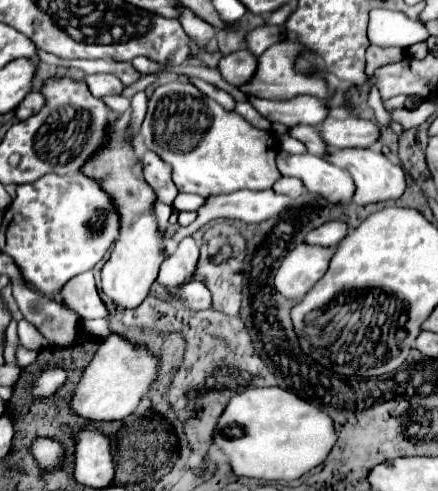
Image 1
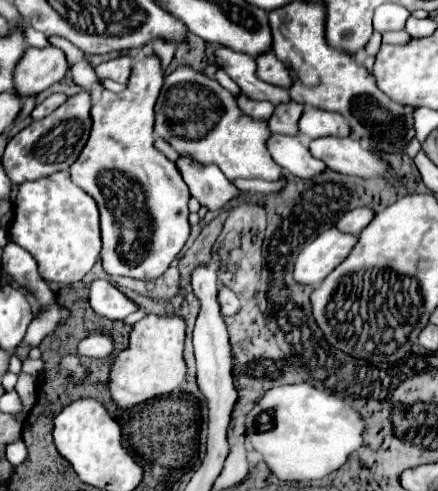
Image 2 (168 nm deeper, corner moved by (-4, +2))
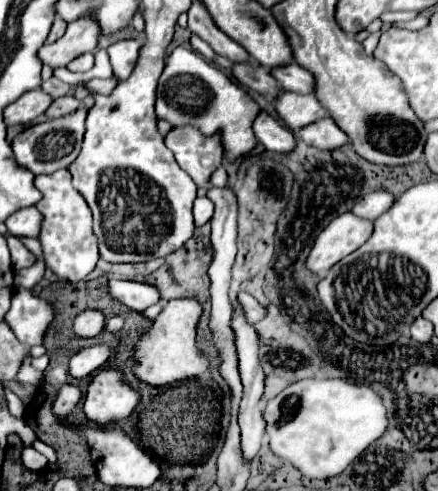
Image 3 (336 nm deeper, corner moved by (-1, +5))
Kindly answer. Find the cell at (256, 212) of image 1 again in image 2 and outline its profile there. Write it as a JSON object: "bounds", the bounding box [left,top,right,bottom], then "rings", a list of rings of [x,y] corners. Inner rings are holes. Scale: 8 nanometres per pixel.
{"bounds":[176,156,240,210],"rings":[[[178,156],[176,166],[188,184],[190,194],[208,210],[218,210],[240,194],[236,186],[212,164],[200,166],[190,156]]]}

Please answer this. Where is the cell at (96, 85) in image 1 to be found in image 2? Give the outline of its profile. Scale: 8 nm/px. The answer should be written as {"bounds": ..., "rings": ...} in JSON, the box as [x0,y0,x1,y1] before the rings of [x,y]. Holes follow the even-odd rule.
{"bounds":[96,56,132,84],"rings":[[[118,56],[108,62],[102,62],[96,66],[98,78],[112,78],[120,84],[126,84],[132,72],[132,58],[130,56]]]}

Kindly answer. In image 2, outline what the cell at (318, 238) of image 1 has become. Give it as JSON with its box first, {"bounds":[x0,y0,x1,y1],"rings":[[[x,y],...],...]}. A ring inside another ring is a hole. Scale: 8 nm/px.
{"bounds":[336,208,376,234],"rings":[[[354,208],[338,220],[336,228],[344,230],[344,232],[350,232],[350,234],[360,234],[372,222],[374,214],[376,212],[372,208]]]}

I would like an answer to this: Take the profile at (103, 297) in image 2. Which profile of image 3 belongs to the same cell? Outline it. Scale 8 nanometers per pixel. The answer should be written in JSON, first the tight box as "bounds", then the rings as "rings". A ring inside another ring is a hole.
{"bounds":[107,277,159,313],"rings":[[[109,277],[107,287],[109,287],[109,295],[131,311],[141,313],[143,309],[147,309],[149,305],[155,305],[159,301],[157,289],[147,283],[135,283],[135,281],[123,281],[117,277]]]}

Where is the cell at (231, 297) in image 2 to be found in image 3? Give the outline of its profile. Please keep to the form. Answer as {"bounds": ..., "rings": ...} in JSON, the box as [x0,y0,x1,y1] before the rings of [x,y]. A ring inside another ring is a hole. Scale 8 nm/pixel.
{"bounds":[237,291,265,323],"rings":[[[245,291],[237,293],[237,303],[241,305],[241,309],[245,313],[245,319],[249,323],[255,323],[255,321],[259,321],[265,315],[265,309],[249,293],[245,293]]]}

